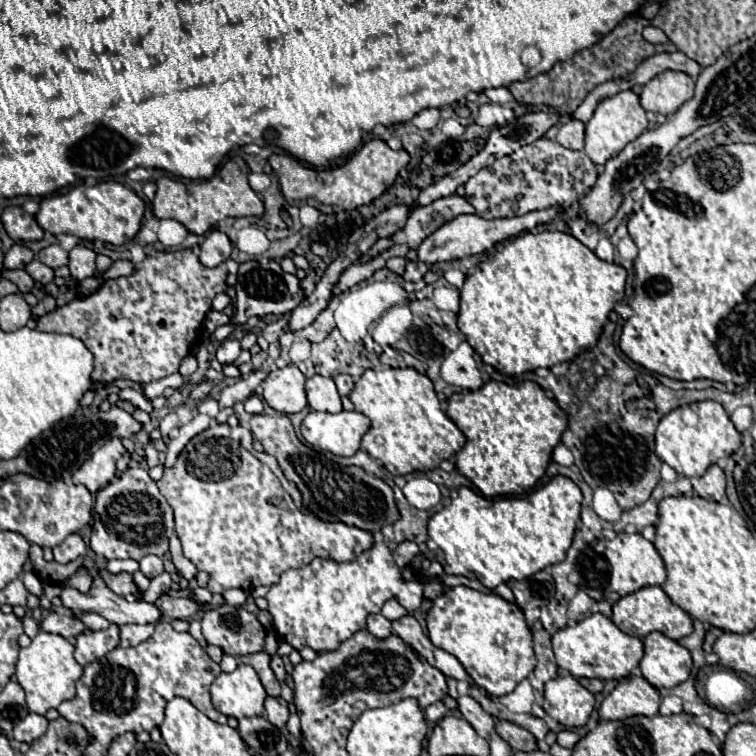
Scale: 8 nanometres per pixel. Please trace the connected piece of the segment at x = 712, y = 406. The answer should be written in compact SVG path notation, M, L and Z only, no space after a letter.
M712 400L692 402L670 410L657 426L656 454L662 462L672 466L680 476L694 478L702 476L710 464L720 458L728 458L742 446L742 436L734 428L730 416L722 404Z

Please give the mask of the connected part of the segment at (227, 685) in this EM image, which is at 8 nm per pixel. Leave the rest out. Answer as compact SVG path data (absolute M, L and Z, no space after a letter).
M238 664L234 672L222 672L210 686L212 704L224 716L244 718L264 712L266 692L256 670L248 664Z

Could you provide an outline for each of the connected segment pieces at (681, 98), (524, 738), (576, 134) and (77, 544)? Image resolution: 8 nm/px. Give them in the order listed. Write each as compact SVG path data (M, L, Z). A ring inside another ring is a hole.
M664 70L656 74L640 92L640 104L646 112L674 114L694 94L694 80L676 70Z
M498 720L496 722L496 732L516 752L532 752L532 750L536 750L536 738L528 730L524 730L522 726L518 726L518 724Z
M568 120L560 128L556 142L570 150L584 150L584 124L580 120Z
M70 534L60 546L54 548L54 560L60 564L66 564L66 562L76 560L84 552L86 552L86 544L80 538L80 534Z

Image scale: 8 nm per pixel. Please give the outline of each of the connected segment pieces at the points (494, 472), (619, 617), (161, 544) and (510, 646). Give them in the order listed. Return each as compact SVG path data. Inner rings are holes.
M490 380L478 390L454 392L448 398L446 414L466 436L466 444L456 454L456 470L488 498L532 490L544 476L552 450L568 426L564 410L532 380L518 384Z
M644 586L624 598L620 598L614 606L614 616L612 616L612 622L626 634L630 636L638 636L638 638L644 638L646 634L658 630L662 634L666 634L668 638L672 640L680 640L684 636L688 636L694 628L692 628L692 618L680 608L676 606L668 596L666 592L660 588L660 586Z
M128 466L116 480L104 486L94 504L94 524L90 546L92 550L110 558L140 560L148 554L164 556L168 552L168 538L174 534L174 516L166 498L160 494L156 482L140 466Z
M466 586L448 588L434 600L426 626L432 644L456 656L474 684L490 696L510 694L536 666L532 632L522 610L496 594L484 594Z

